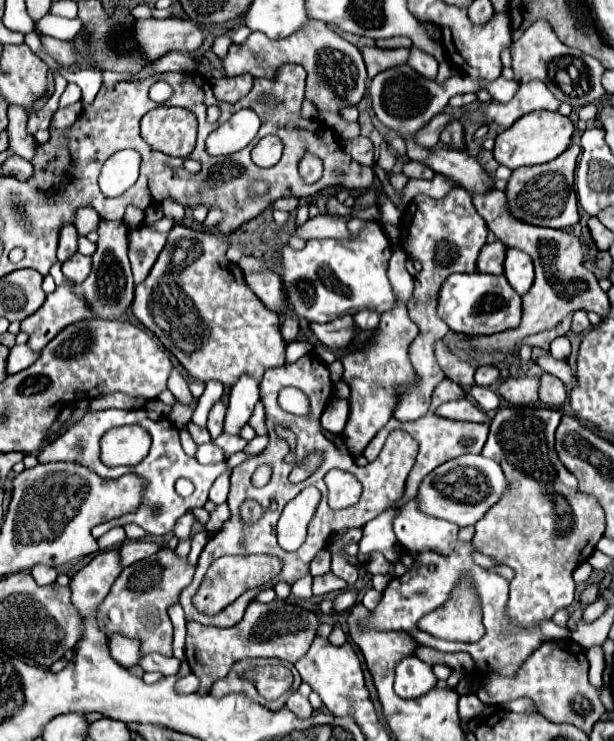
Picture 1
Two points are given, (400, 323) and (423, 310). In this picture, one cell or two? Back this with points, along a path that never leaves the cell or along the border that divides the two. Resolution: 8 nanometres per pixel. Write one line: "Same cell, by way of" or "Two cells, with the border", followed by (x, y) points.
Two cells, with the border (417, 375), (409, 358), (409, 350), (419, 333), (419, 329), (414, 319), (410, 317), (409, 308)

